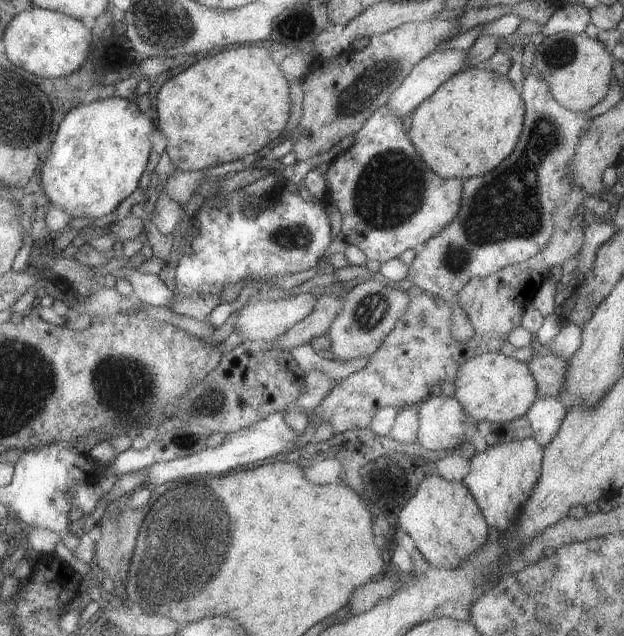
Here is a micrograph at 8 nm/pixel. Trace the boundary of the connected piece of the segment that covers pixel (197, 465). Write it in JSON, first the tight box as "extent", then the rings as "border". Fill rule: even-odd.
{"extent":[141,409,304,487],"border":[[[284,409],[271,412],[266,418],[259,420],[252,426],[226,433],[226,438],[222,443],[215,447],[208,447],[206,450],[198,452],[198,454],[141,468],[142,472],[146,474],[147,487],[158,486],[158,484],[164,484],[164,482],[181,482],[181,478],[186,478],[186,476],[224,475],[234,471],[234,468],[238,468],[238,466],[248,464],[248,462],[258,462],[258,460],[264,460],[264,458],[282,454],[283,452],[292,454],[294,444],[296,444],[300,436],[303,437],[304,435],[292,430],[284,423],[282,419],[283,411]]]}

